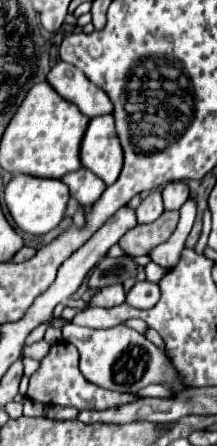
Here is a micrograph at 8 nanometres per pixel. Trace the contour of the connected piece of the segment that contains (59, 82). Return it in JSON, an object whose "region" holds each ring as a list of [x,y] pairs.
{"region":[[[59,60],[49,70],[47,82],[55,88],[55,92],[59,96],[73,102],[87,118],[95,118],[95,116],[113,112],[113,104],[105,96],[105,92],[101,88],[97,88],[95,84],[91,84],[81,70],[77,70],[75,66],[71,66],[67,62]]]}

